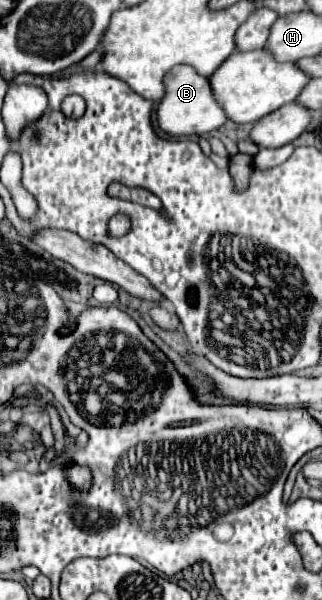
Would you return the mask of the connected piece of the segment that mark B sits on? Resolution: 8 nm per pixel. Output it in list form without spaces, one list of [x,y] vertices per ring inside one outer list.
[[[175,66],[171,68],[165,78],[165,94],[163,100],[157,106],[157,124],[159,128],[169,136],[201,136],[207,132],[217,130],[227,122],[223,116],[219,104],[215,104],[215,98],[211,96],[209,80],[205,76],[199,76],[191,66]]]

